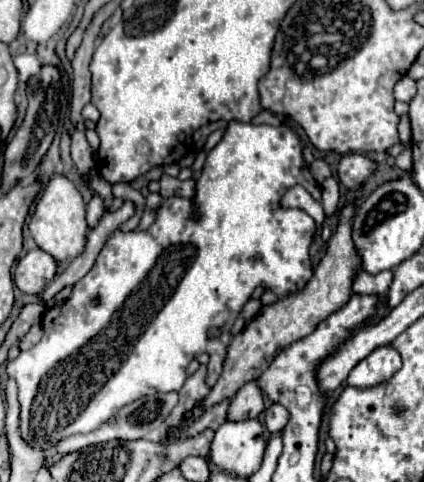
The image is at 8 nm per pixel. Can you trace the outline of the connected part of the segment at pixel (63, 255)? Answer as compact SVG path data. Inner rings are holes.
M64 174L50 176L46 188L38 196L36 210L32 214L28 228L30 228L30 234L36 240L36 244L44 252L52 254L54 260L58 260L58 262L72 260L74 256L78 256L78 252L82 252L82 248L86 246L86 232L88 232L86 206L84 206L80 192L76 190L76 186Z

